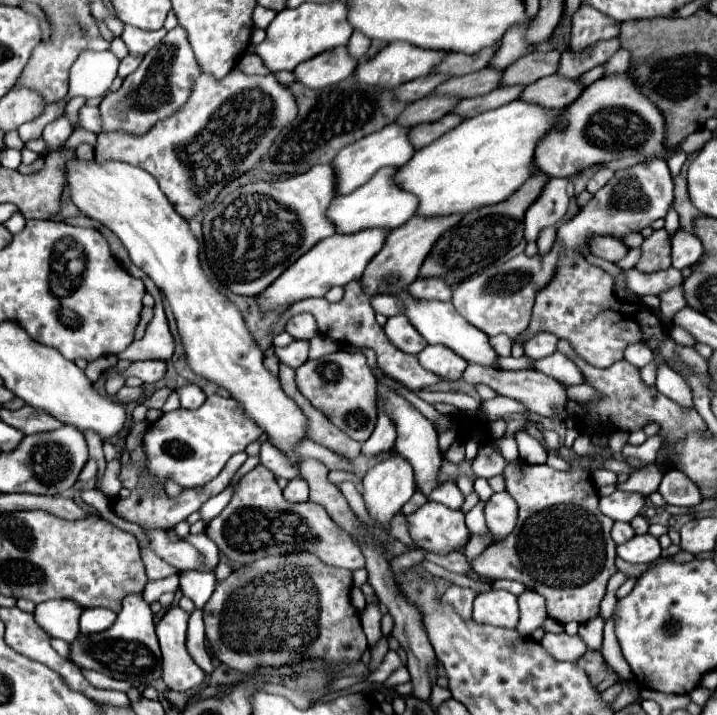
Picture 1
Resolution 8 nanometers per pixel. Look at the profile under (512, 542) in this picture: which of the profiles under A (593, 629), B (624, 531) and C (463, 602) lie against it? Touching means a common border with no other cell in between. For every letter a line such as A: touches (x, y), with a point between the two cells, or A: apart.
A: touches (590, 620)
B: touches (611, 535)
C: apart

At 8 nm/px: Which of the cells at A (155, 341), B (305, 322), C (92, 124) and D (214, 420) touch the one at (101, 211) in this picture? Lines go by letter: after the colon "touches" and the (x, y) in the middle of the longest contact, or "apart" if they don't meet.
A: touches (155, 284)
B: apart
C: apart
D: touches (248, 416)

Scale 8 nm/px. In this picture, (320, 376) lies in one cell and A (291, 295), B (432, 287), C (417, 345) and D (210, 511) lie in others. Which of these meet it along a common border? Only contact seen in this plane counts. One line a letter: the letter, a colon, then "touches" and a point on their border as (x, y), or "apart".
A: apart
B: apart
C: apart
D: apart

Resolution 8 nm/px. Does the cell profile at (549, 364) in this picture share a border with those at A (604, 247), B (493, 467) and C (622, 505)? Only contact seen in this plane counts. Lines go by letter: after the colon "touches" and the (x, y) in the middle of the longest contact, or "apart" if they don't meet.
A: apart
B: apart
C: apart

